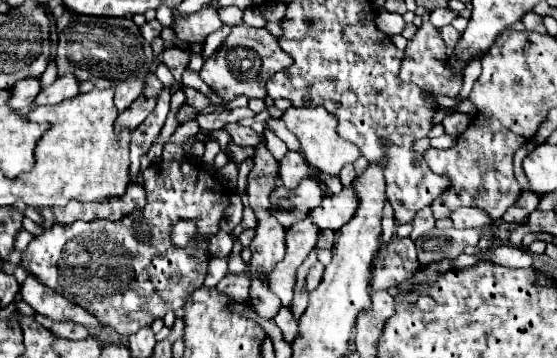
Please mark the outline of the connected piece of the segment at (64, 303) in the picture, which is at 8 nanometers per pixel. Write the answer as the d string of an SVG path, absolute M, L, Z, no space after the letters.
M32 274L20 286L20 294L38 314L44 314L44 316L48 316L52 320L74 320L74 322L78 322L78 324L82 324L86 328L98 328L98 330L102 328L94 320L94 316L90 316L84 308L78 308L76 304L66 300L56 290L44 286Z

